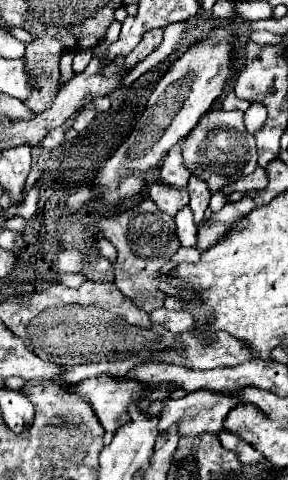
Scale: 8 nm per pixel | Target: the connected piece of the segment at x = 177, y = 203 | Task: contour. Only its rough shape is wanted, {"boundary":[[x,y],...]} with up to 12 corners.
{"boundary":[[149,186],[149,198],[169,216],[189,204],[185,188]]}

